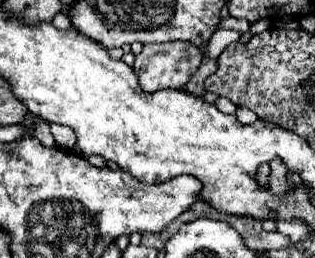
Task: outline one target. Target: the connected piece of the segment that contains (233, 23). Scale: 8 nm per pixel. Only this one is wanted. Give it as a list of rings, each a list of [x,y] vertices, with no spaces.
[[[222,18],[218,28],[228,28],[228,30],[238,30],[238,32],[248,32],[250,22],[240,20],[240,18]]]

